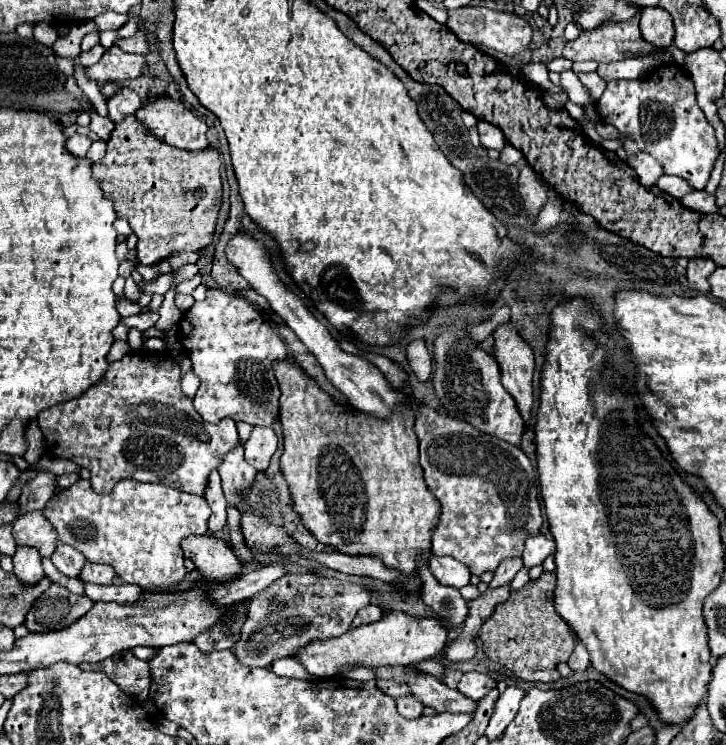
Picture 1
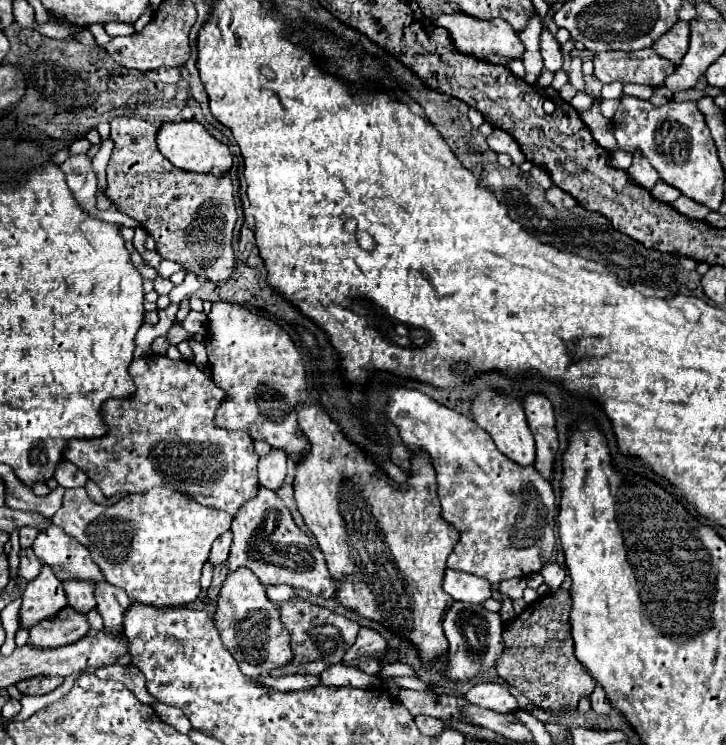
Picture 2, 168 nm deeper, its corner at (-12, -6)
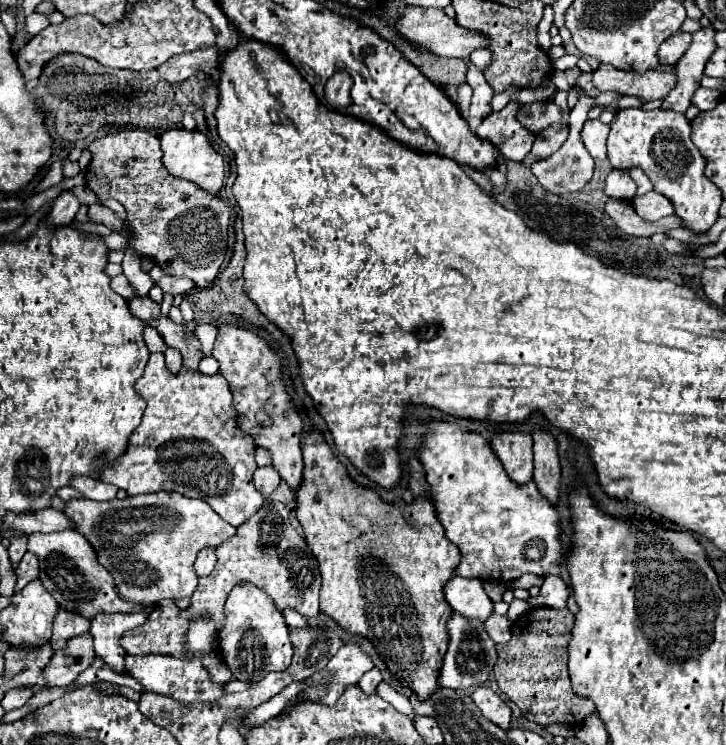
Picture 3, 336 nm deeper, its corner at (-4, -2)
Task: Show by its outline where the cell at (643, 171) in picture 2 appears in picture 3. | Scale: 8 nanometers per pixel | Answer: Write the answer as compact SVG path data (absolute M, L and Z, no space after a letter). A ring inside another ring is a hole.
M612 169L606 177L606 195L614 199L632 199L636 195L636 183L626 169Z

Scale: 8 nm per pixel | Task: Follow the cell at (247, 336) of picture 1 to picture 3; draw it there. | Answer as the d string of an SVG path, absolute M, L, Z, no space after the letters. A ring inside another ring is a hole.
M214 323L218 337L214 343L212 357L220 363L218 375L230 383L234 395L232 405L238 409L238 427L252 435L254 443L268 449L272 455L272 465L278 469L280 477L296 491L302 481L302 419L286 391L282 379L282 361L274 347L270 347L254 331L230 323Z

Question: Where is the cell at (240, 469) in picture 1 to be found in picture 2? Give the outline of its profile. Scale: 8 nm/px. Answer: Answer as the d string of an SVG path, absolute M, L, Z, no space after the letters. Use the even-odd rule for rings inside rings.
M260 489L260 493L240 507L232 521L232 547L226 561L228 571L238 567L248 567L256 571L260 583L268 585L290 585L294 589L304 589L310 595L320 595L330 599L336 593L336 581L330 577L324 555L314 547L310 537L298 529L286 503L270 489Z

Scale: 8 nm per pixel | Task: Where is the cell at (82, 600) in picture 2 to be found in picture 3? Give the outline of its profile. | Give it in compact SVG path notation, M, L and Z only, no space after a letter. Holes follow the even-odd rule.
M58 609L56 619L54 619L54 635L52 635L52 645L54 651L64 647L64 643L70 637L82 635L84 631L88 631L88 619L84 615L78 615L76 611L68 611L68 609Z

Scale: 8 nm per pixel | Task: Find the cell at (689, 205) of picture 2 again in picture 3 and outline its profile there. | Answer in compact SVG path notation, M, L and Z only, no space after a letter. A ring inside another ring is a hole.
M656 191L642 197L634 197L632 207L644 221L658 221L662 217L674 215L674 203L666 195L660 195Z

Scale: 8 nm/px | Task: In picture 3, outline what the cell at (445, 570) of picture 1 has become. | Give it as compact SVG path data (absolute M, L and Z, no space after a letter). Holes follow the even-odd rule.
M454 577L444 585L444 597L456 613L466 617L486 621L486 617L492 613L492 601L488 599L480 579Z

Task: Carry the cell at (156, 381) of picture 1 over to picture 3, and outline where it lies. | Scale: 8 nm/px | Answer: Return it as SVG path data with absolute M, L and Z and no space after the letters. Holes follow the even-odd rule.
M150 353L144 367L144 375L136 381L136 391L146 401L146 411L142 415L140 427L132 433L126 451L110 465L100 467L98 479L124 489L128 495L154 493L154 491L176 491L194 499L204 499L224 521L238 527L264 503L264 497L252 483L252 473L256 471L254 461L254 441L250 435L236 427L236 411L232 411L232 391L224 377L204 375L182 367L178 375L172 375L164 363L162 353Z

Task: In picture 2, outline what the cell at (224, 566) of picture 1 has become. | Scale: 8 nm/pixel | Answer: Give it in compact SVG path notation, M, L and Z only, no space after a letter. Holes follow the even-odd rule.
M246 567L234 571L232 575L228 573L218 597L216 625L224 645L236 657L246 677L258 679L268 675L272 667L284 667L284 663L292 663L290 635L284 623L280 623L280 611L276 611L276 603L266 597L266 589Z

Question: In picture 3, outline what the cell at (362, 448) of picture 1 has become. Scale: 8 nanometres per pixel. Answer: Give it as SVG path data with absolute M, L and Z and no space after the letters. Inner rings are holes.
M318 429L304 433L302 451L304 479L296 491L296 519L304 527L306 543L316 555L322 573L320 611L336 619L346 631L370 639L402 685L426 699L438 689L436 675L448 647L446 621L452 609L444 599L442 587L452 577L456 563L460 563L460 551L446 539L428 497L414 497L408 505L382 501L372 487L362 487L348 475Z

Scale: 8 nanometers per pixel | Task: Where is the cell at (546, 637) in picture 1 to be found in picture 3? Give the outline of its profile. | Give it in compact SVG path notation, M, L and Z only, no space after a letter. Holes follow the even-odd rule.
M534 607L526 611L512 625L512 639L504 645L496 645L498 661L494 665L494 675L498 687L520 707L526 719L552 725L568 723L578 727L596 707L592 699L580 697L572 691L568 675L568 641L574 625L574 615L568 607Z

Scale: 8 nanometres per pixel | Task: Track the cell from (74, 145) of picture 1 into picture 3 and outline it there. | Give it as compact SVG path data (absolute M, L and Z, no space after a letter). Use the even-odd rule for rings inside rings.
M62 191L54 203L52 203L52 211L50 211L50 223L52 225L66 225L74 219L74 215L80 209L80 201L72 191Z

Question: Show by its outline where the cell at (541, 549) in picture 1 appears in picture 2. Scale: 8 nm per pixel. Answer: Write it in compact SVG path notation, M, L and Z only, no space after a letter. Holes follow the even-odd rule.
M548 563L548 565L544 565L544 569L542 569L540 573L542 573L544 583L550 587L552 593L558 591L560 585L564 583L564 579L566 579L566 571L564 571L558 563Z

